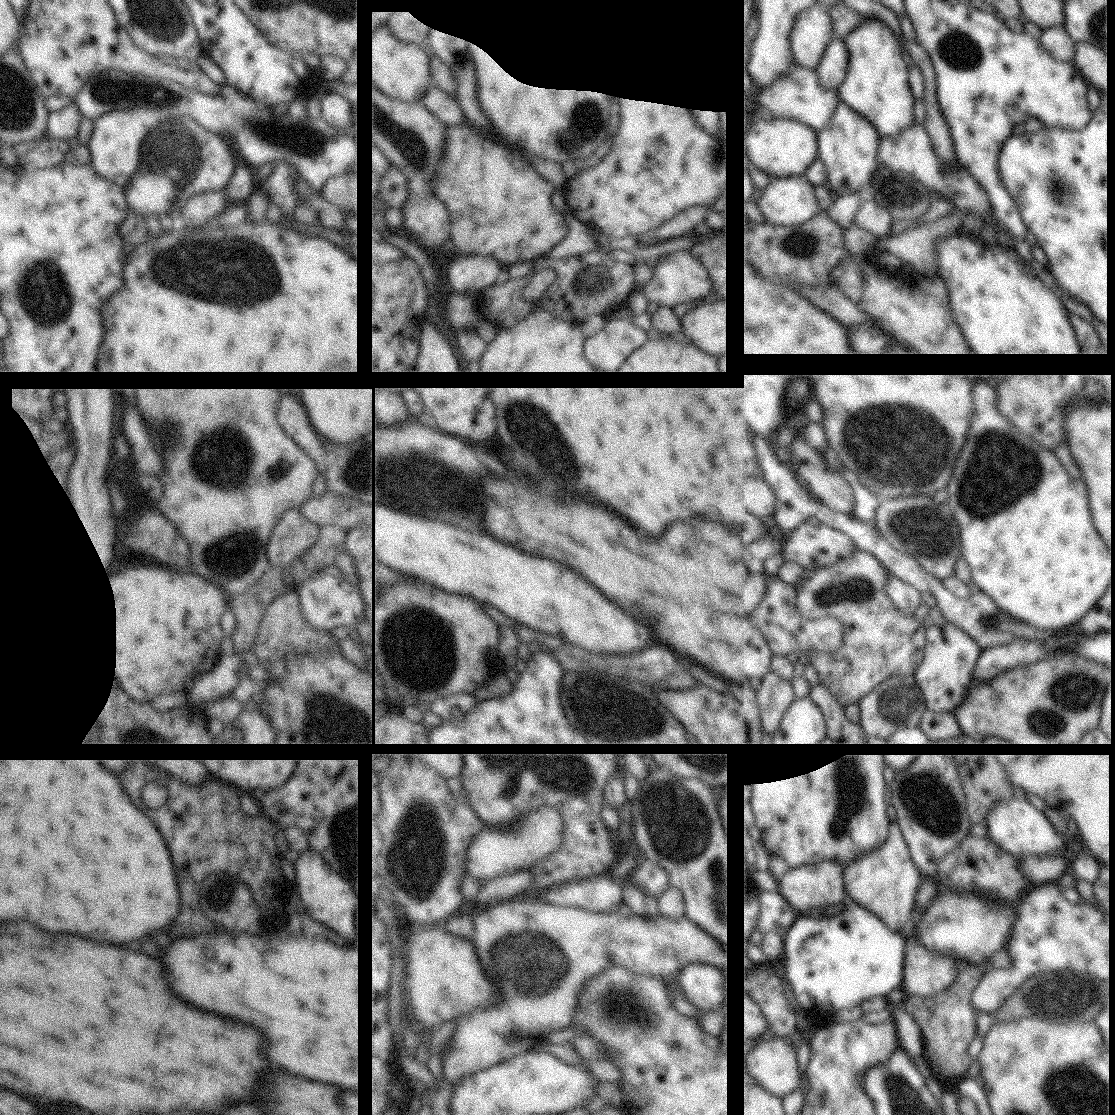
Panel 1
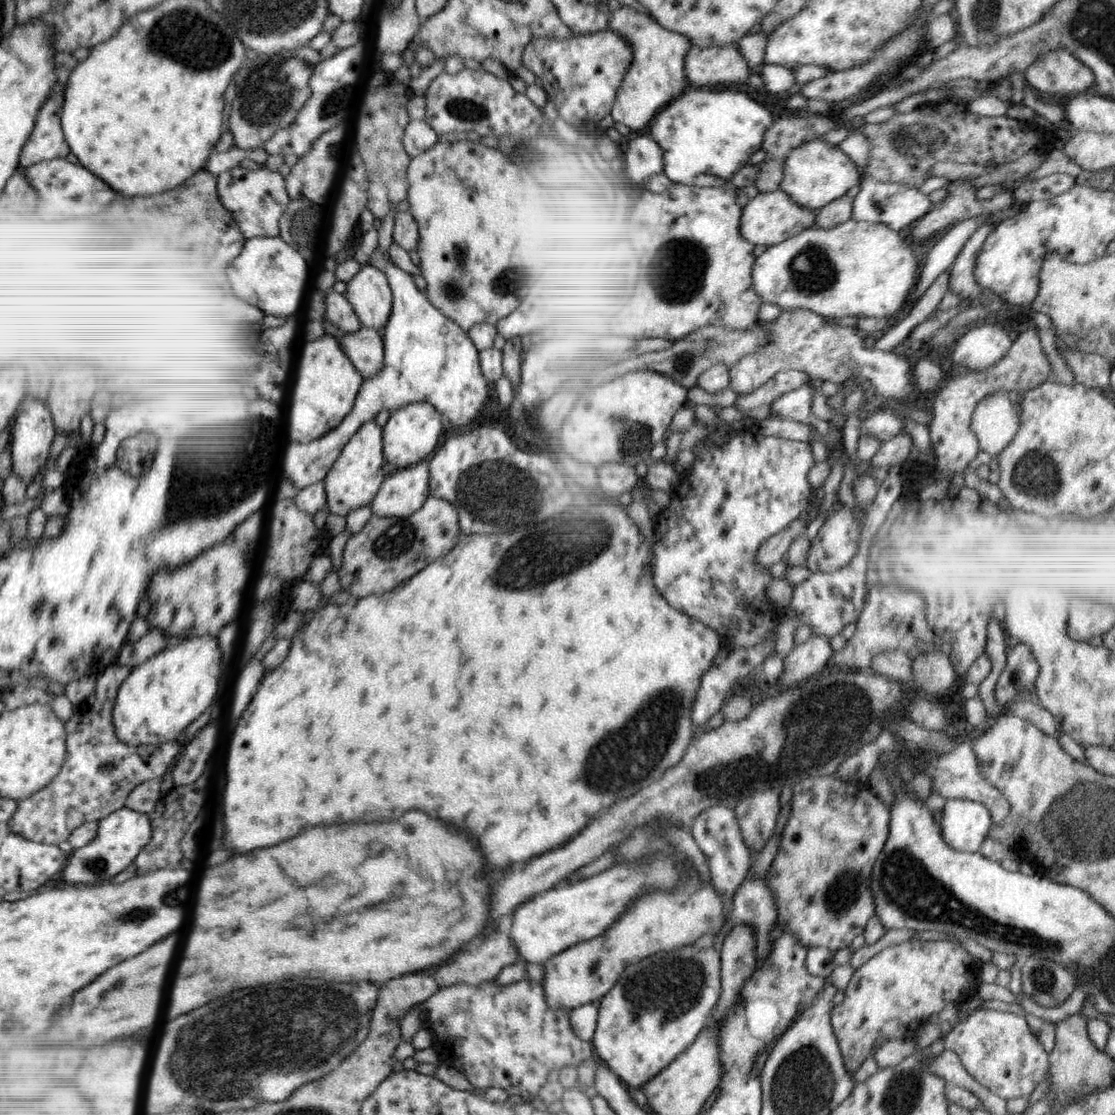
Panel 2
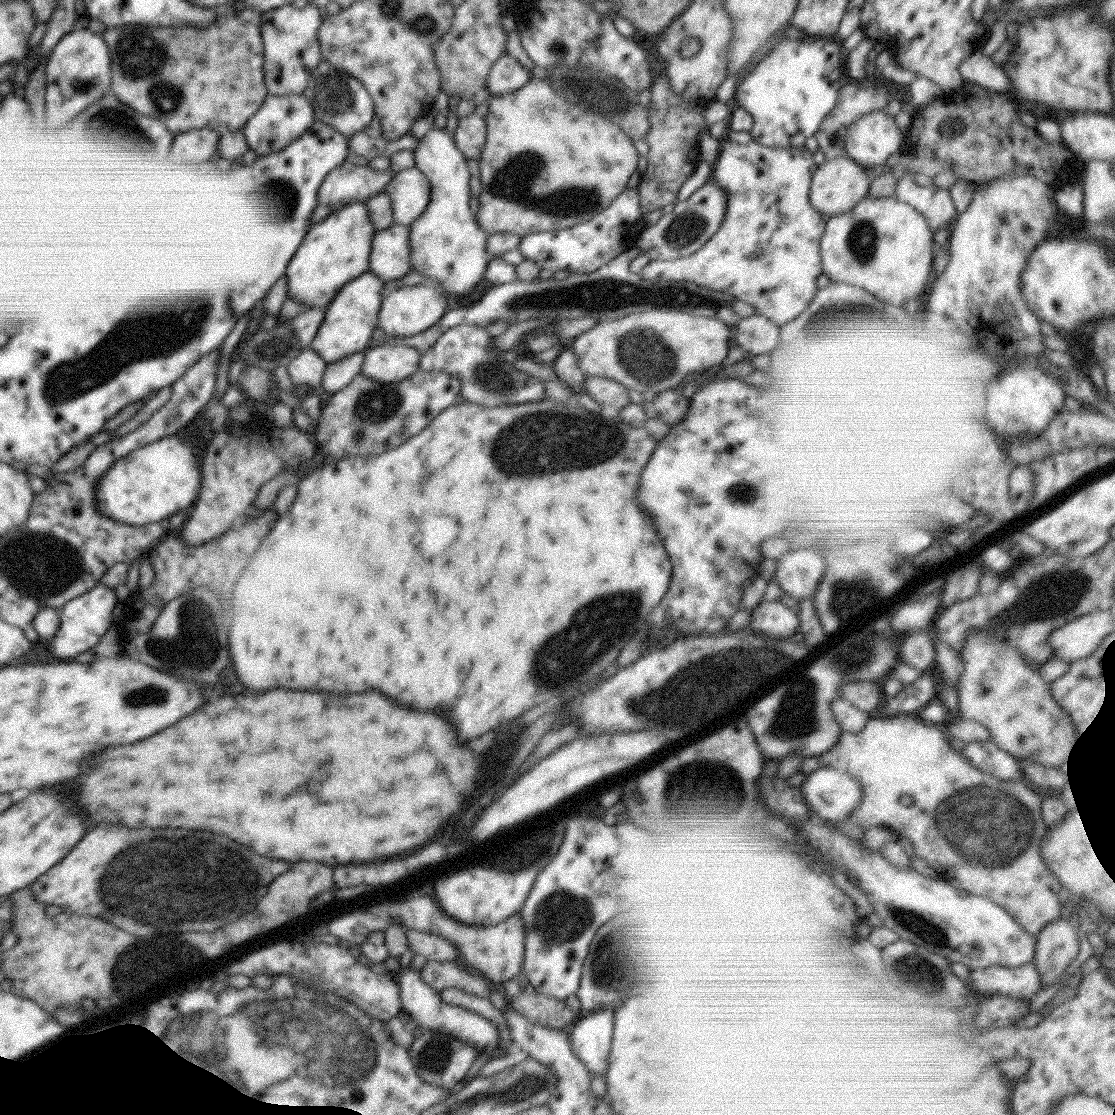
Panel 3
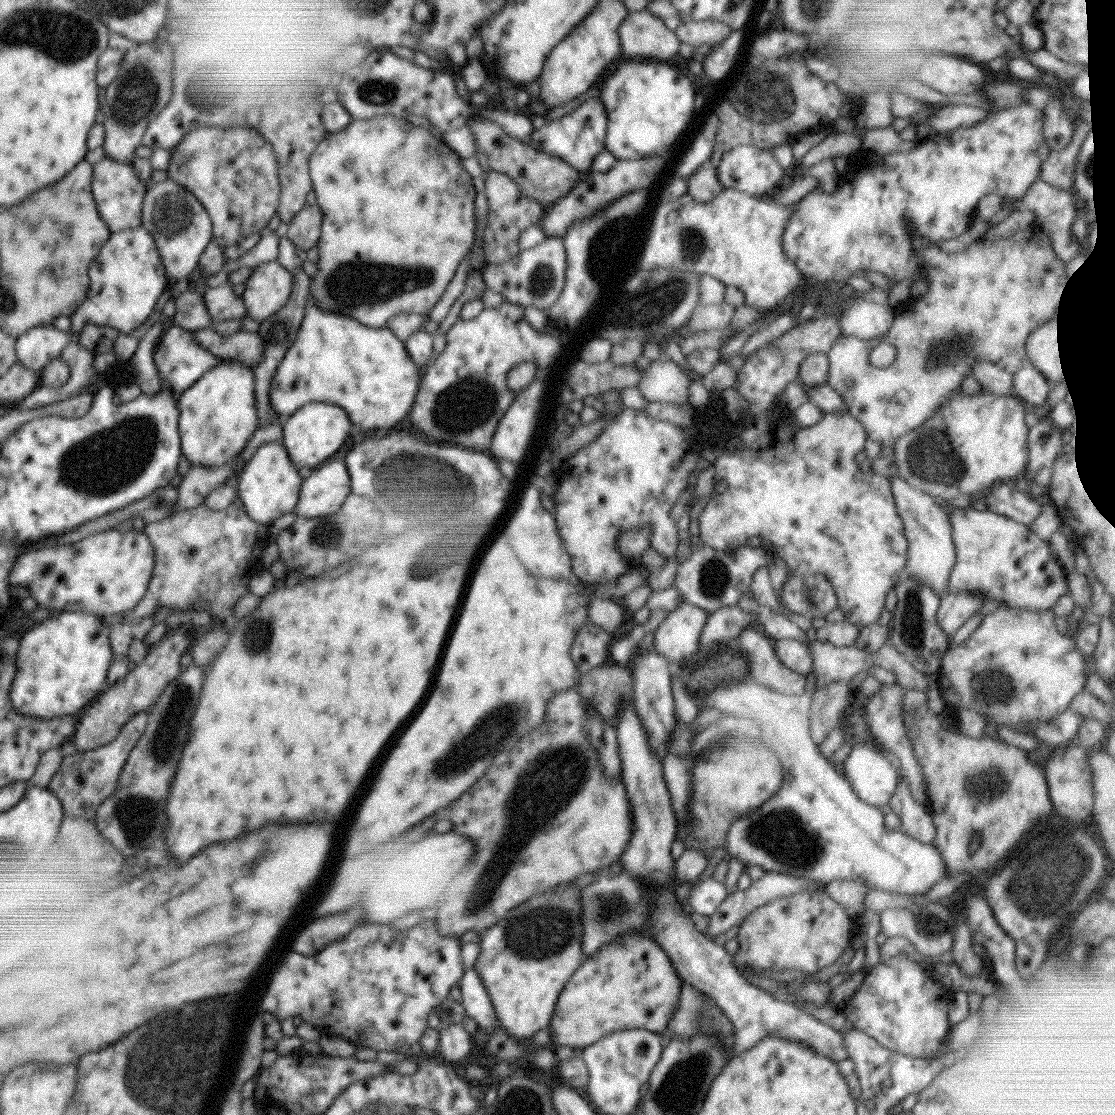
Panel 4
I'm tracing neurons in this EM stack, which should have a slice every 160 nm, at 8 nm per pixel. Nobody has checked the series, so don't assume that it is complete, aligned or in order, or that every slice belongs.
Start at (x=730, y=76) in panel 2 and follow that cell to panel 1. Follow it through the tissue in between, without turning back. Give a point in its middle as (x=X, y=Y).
(x=804, y=887)

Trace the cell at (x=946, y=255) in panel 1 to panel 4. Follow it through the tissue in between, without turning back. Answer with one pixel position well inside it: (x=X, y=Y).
(x=62, y=666)

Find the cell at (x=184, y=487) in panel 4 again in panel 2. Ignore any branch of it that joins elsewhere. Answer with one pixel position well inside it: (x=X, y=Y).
(x=428, y=356)

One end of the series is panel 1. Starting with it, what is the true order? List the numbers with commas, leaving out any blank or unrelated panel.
1, 3, 2, 4

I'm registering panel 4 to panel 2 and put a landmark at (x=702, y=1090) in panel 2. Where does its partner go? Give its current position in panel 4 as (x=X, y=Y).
(x=587, y=1024)

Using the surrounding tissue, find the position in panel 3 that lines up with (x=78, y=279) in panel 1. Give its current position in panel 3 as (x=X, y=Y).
(x=716, y=470)

